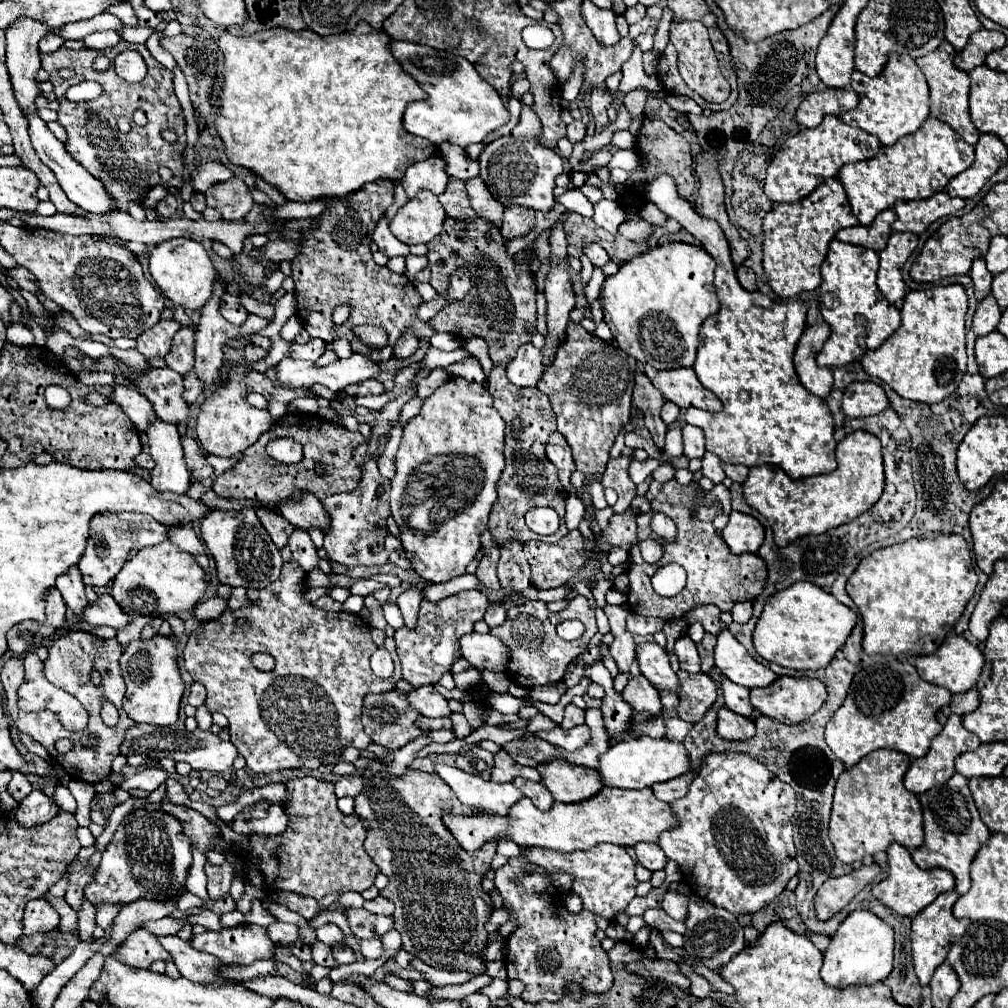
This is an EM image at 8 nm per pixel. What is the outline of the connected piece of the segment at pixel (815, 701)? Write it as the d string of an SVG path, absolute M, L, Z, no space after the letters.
M783 675L783 677L777 677L777 681L767 685L767 687L753 689L749 699L751 699L751 705L759 713L769 715L769 717L773 717L785 725L797 725L821 709L821 705L827 699L827 691L825 691L825 685L817 679L805 679L805 677L799 679L799 677Z

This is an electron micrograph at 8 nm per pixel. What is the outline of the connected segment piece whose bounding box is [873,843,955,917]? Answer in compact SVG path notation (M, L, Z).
M899 843L889 845L887 857L889 857L889 875L881 883L873 885L873 897L877 897L885 907L889 907L897 915L915 917L931 901L935 901L943 891L951 891L955 887L955 877L947 869L929 869L929 871L919 869L913 863L911 853Z

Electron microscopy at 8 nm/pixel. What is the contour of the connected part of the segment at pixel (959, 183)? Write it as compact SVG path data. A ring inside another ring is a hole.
M981 135L975 145L975 161L969 169L955 175L949 185L947 193L951 197L971 199L975 197L981 187L1003 167L1007 161L1007 147L997 135Z

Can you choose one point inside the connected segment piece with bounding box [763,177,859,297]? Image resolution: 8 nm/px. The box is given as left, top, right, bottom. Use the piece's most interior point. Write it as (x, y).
(795, 235)

